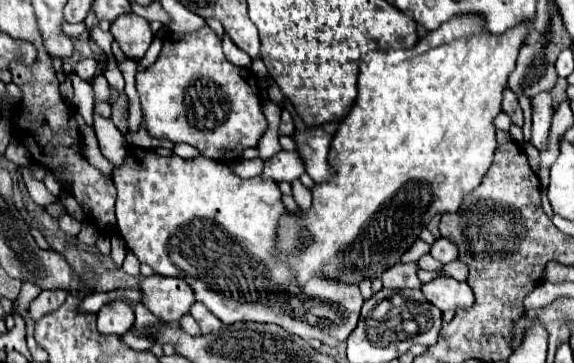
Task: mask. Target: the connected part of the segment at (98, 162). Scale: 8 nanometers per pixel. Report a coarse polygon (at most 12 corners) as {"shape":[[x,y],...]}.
{"shape":[[81,130],[83,154],[93,168],[111,178],[113,166],[101,154],[95,132]]}

